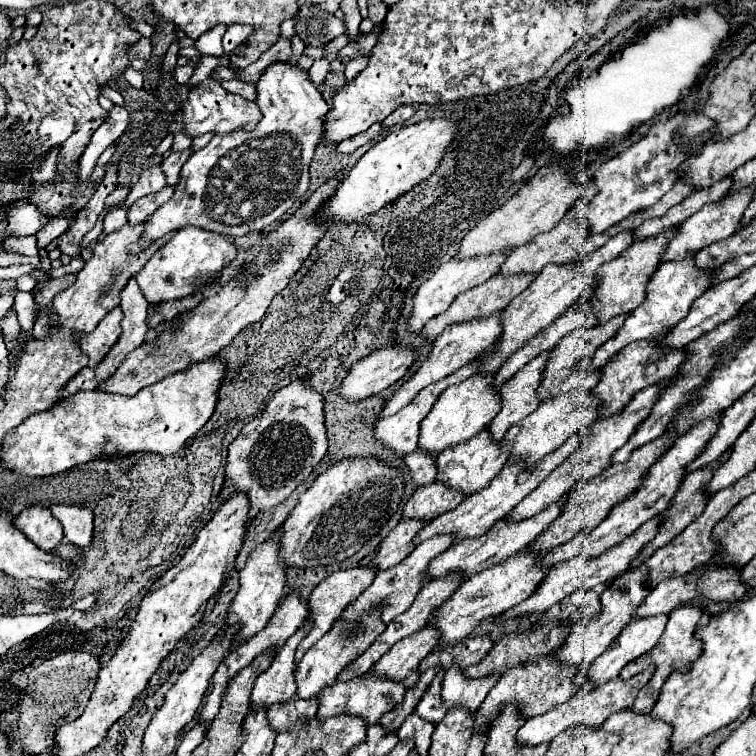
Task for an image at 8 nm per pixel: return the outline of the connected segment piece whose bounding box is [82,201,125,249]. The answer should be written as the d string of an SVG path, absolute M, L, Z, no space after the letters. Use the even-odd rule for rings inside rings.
M125 201L119 202L119 204L115 204L115 206L111 206L111 208L109 208L109 209L103 210L103 212L100 214L94 228L84 236L83 241L82 241L82 249L86 248L92 240L98 239L98 237L102 233L103 218L106 216L107 212L109 212L109 210L112 210L113 208L115 208L117 206L122 206L124 204L124 202Z

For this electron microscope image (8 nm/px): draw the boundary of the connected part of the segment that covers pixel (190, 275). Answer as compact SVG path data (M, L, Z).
M187 226L181 228L163 248L159 248L151 256L151 260L137 274L137 282L149 304L175 300L189 296L199 284L205 284L207 280L215 278L233 258L235 258L235 246L229 242L227 236Z

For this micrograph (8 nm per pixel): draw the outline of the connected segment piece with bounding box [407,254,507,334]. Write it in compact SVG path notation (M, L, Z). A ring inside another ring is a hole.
M503 254L503 256L483 256L483 258L475 256L471 260L455 260L453 258L445 264L441 264L437 268L437 272L417 288L417 292L413 296L413 310L407 318L407 330L413 332L413 334L419 334L423 330L423 326L431 318L435 318L437 314L445 312L461 292L465 292L469 288L475 288L475 286L483 284L485 280L489 280L491 276L495 276L499 272L499 264L503 264L505 258L507 258L507 254Z

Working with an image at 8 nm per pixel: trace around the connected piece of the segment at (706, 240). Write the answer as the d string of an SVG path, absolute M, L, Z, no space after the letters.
M747 188L747 192L739 192L739 196L729 196L729 198L721 200L721 202L707 204L707 208L701 208L697 214L693 214L685 222L681 222L677 226L677 232L675 232L673 240L665 248L665 252L661 256L661 262L679 262L679 260L685 260L687 254L699 252L699 250L707 248L707 246L711 246L713 242L729 238L737 230L737 224L739 224L739 220L743 216L747 204L751 202L751 192L755 192L755 188Z

